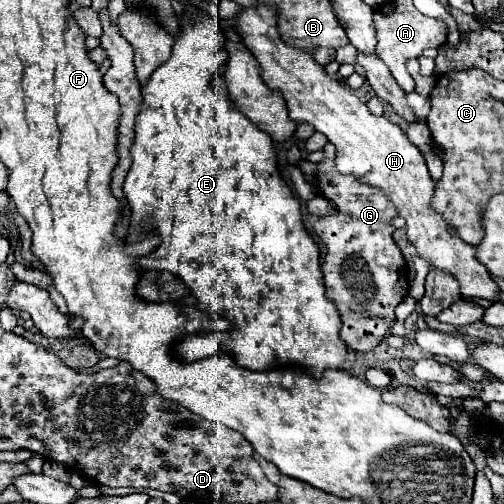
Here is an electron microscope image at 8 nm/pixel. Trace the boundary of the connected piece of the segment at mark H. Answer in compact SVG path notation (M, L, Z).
M257 4L257 8L243 8L233 20L243 44L261 64L261 78L265 84L283 94L291 120L297 124L311 124L337 146L337 170L341 174L359 176L363 182L387 192L399 208L399 216L407 220L409 242L431 266L451 272L459 280L465 298L487 298L495 302L499 288L491 280L487 268L475 260L475 248L463 242L455 228L451 228L431 206L435 182L429 176L423 154L409 142L403 130L383 116L373 116L343 82L327 78L323 66L319 66L309 52L283 44L275 28L275 8Z

